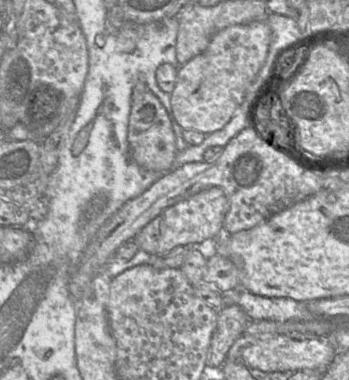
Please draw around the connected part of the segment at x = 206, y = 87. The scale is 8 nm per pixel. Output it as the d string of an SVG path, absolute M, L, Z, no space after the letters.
M267 21L233 25L215 33L204 52L178 68L175 88L170 94L171 108L177 123L184 130L204 134L221 130L243 102L247 89L267 58L270 42L271 29Z

